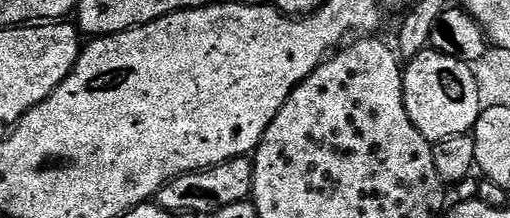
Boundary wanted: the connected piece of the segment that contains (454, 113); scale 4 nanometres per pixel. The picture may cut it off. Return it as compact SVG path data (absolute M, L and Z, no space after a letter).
M434 50L417 54L403 70L405 110L419 133L432 142L468 135L480 114L477 82L470 66L457 58L449 58Z

